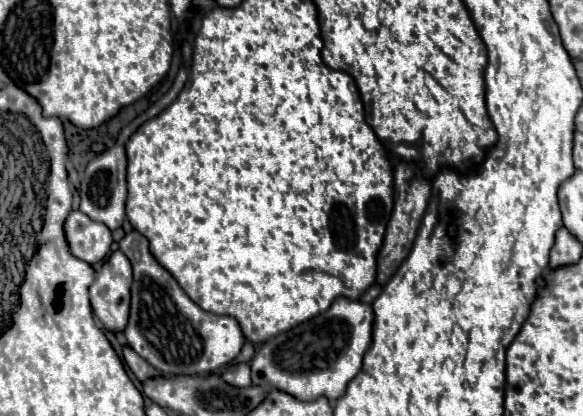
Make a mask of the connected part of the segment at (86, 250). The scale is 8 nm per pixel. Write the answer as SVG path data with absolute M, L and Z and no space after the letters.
M72 211L66 219L66 239L72 255L94 265L108 257L112 247L112 233L104 223L88 219L82 211Z

